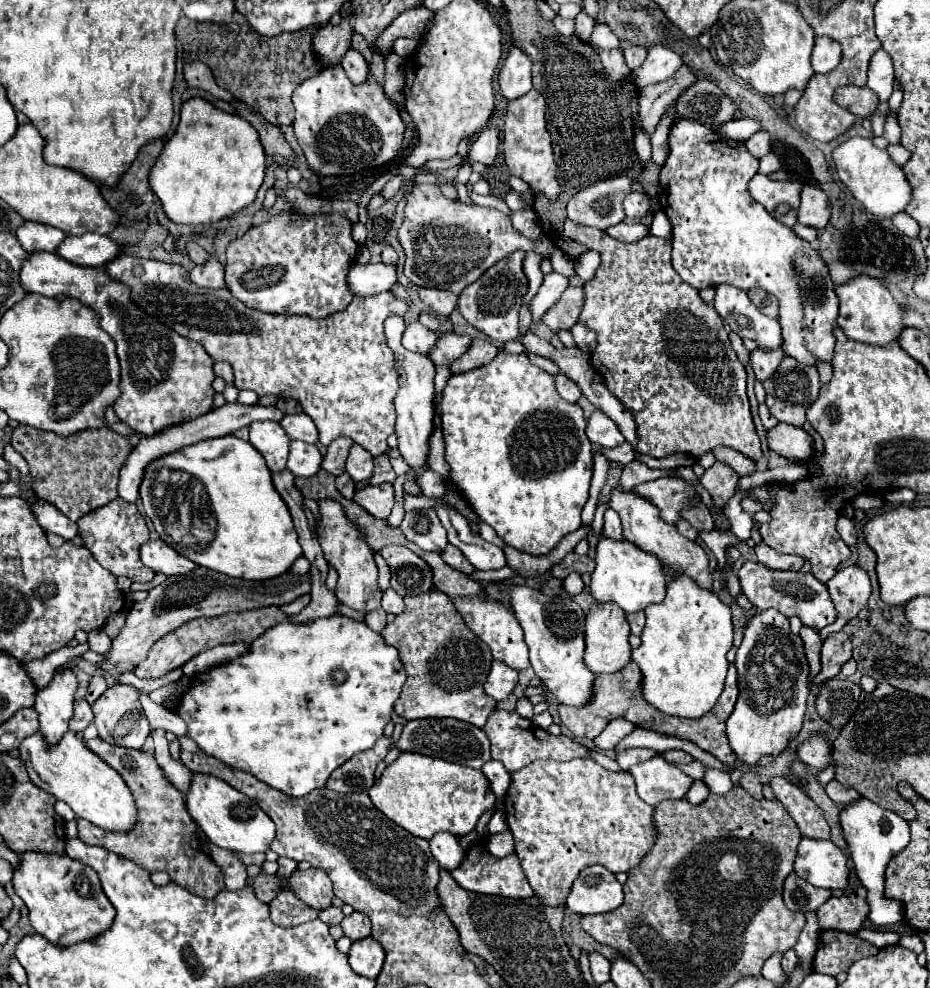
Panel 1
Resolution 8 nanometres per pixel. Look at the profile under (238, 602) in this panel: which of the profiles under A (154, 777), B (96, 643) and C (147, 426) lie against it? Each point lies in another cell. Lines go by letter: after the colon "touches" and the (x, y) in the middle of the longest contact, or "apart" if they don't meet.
A: apart
B: touches (111, 646)
C: apart

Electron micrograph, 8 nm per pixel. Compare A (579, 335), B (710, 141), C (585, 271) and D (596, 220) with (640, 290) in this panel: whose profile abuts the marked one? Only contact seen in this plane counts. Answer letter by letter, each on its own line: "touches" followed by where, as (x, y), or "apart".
A: touches (590, 331)
B: touches (677, 272)
C: touches (598, 263)
D: touches (585, 225)

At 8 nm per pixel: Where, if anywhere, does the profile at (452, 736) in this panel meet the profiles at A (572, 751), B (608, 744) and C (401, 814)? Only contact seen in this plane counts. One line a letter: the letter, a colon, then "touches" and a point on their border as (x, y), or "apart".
A: touches (489, 742)
B: apart
C: touches (441, 758)

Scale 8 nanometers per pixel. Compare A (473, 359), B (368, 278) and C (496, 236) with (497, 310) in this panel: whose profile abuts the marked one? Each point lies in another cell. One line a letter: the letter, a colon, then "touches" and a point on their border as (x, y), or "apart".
A: touches (494, 342)
B: apart
C: touches (489, 268)

